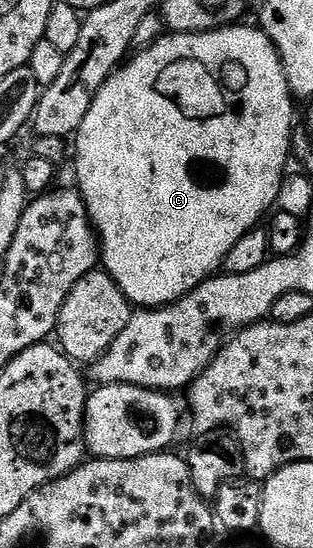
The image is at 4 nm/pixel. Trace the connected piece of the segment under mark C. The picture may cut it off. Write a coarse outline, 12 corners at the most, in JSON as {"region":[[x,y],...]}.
{"region":[[258,26],[165,34],[74,137],[140,310],[219,273],[294,148]]}

